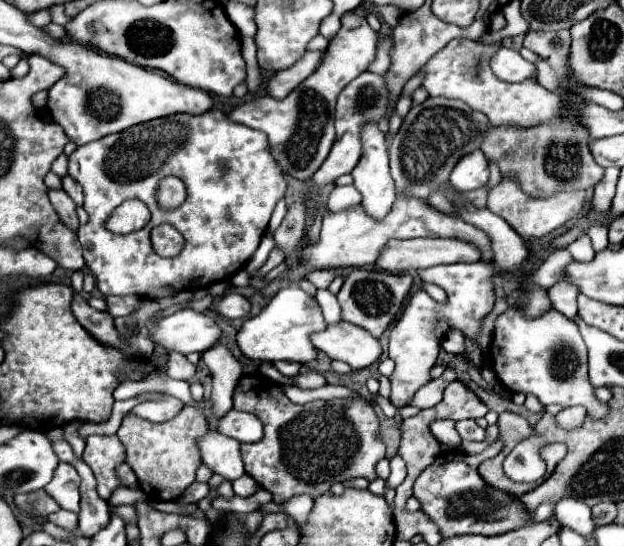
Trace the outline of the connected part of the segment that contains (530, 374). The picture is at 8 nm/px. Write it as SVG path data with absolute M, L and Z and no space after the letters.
M509 307L505 313L501 313L495 321L489 359L491 359L491 367L497 375L497 379L509 391L535 393L543 405L551 405L551 403L557 403L563 407L585 405L587 413L595 419L607 415L607 403L599 403L595 399L593 385L589 385L589 381L587 381L587 349L579 335L579 329L577 329L577 325L571 323L571 319L567 319L565 315L561 315L555 309L537 319L525 319L517 307Z

